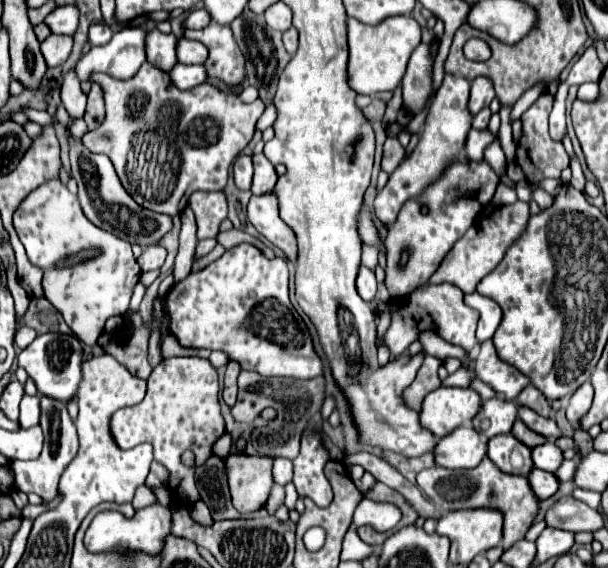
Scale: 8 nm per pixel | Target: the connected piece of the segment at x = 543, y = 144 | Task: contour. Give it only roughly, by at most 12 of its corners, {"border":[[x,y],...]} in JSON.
{"border":[[544,92],[520,118],[516,164],[530,184],[560,178],[564,147],[552,140],[554,96]]}

